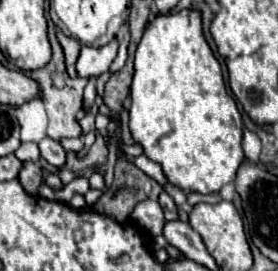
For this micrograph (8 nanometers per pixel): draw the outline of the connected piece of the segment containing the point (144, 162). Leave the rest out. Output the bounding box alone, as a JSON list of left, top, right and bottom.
[126,154,168,185]

